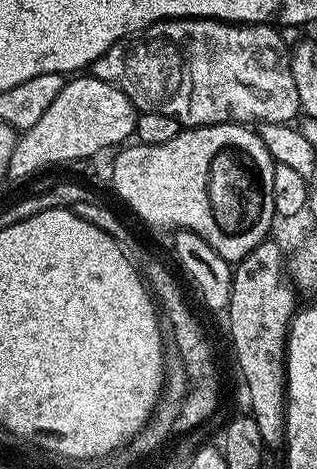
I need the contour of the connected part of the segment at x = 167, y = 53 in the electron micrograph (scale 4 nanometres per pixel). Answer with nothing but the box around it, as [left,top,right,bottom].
[89,18,301,128]

